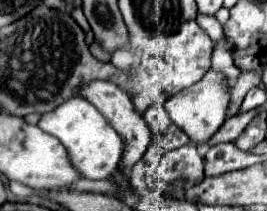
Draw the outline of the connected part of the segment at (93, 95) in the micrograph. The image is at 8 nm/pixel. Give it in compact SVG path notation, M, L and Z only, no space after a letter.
M92 80L88 84L82 84L78 88L78 94L86 100L90 100L94 106L98 106L98 110L102 110L102 114L112 122L112 126L116 126L116 130L120 130L126 148L124 148L124 158L120 162L120 168L132 168L146 152L150 140L152 140L152 130L148 126L148 122L144 120L144 116L136 110L130 94L126 90L122 90L118 84L110 82L110 80Z

